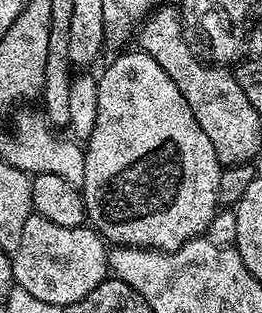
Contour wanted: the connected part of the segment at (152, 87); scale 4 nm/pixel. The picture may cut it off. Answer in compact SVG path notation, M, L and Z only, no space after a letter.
M146 53L120 54L99 75L98 86L98 120L94 124L94 132L87 135L84 146L84 159L86 160L86 176L82 193L84 207L88 213L88 222L101 238L116 246L143 246L145 250L177 250L182 248L192 238L201 237L207 231L211 220L218 211L216 193L219 188L220 171L222 169L218 156L214 152L214 144L206 137L206 132L194 120L194 112L190 112L190 104L186 104L186 96L178 92L178 84L162 72L162 67Z

